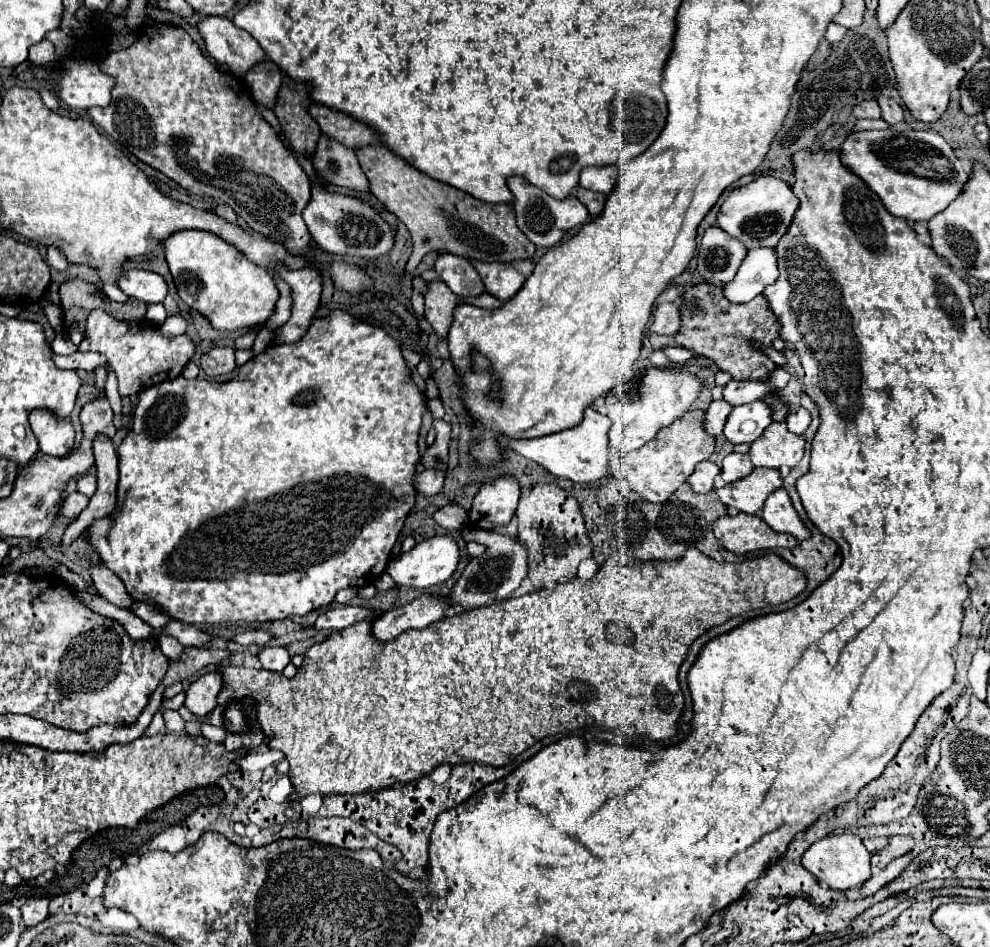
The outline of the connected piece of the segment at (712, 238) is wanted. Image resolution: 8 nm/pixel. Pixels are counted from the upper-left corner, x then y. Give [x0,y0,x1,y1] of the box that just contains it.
[698,225,744,283]

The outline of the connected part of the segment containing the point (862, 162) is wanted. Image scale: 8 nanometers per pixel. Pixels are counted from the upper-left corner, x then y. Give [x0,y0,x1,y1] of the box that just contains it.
[840,129,968,221]

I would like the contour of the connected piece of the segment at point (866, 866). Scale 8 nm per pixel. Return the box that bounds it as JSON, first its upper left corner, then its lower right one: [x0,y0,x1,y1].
[802,833,872,891]

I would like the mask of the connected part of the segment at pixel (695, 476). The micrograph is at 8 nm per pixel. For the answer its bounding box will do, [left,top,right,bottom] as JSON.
[688,461,720,493]

